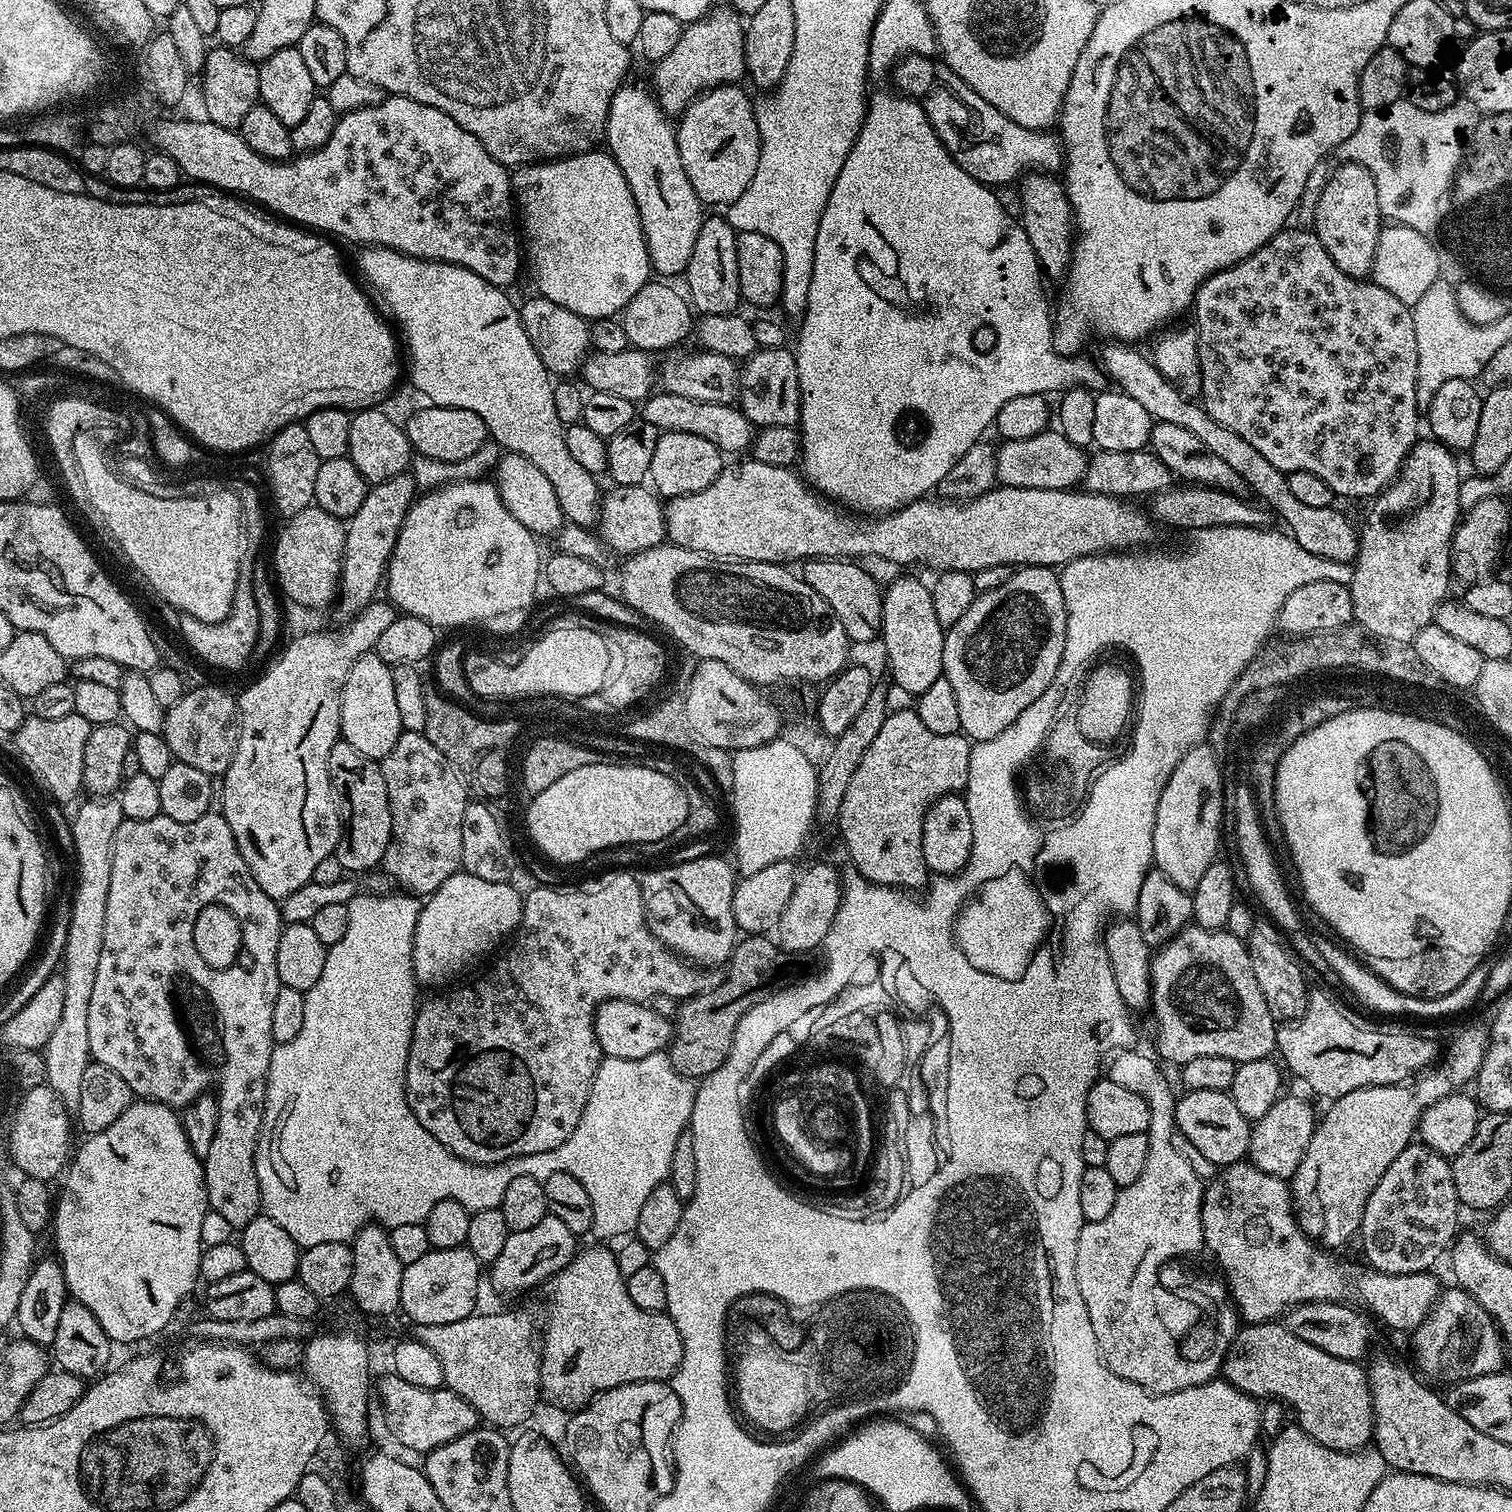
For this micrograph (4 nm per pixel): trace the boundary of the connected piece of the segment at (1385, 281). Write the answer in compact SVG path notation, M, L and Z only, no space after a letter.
M1389 223L1380 229L1380 241L1372 263L1371 283L1382 286L1382 290L1390 290L1398 302L1409 306L1416 304L1430 286L1440 279L1439 264L1441 253L1436 253L1432 240L1418 230L1406 225Z

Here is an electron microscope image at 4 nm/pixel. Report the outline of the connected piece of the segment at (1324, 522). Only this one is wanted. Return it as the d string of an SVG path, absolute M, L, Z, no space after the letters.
M1108 342L1098 355L1098 363L1104 370L1105 377L1112 380L1117 389L1134 398L1145 409L1146 414L1152 416L1153 421L1174 422L1174 426L1182 426L1185 430L1190 430L1190 434L1195 434L1210 450L1210 454L1218 454L1218 458L1230 465L1246 482L1246 486L1263 507L1274 513L1277 521L1281 520L1283 527L1296 539L1298 546L1302 550L1310 550L1310 554L1318 554L1318 558L1330 558L1334 562L1352 564L1356 558L1356 552L1360 548L1360 537L1357 525L1352 525L1336 506L1327 508L1326 506L1310 506L1294 494L1290 494L1290 482L1282 470L1261 454L1254 450L1246 438L1234 434L1234 430L1226 430L1222 422L1214 422L1210 418L1208 411L1199 403L1181 395L1176 387L1169 384L1156 365L1152 363L1147 355L1139 352L1139 347L1128 342Z

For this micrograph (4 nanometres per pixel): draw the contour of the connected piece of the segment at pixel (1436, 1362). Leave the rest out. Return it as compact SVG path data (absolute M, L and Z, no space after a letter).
M1459 1286L1445 1287L1441 1291L1440 1297L1436 1299L1436 1304L1428 1313L1428 1317L1411 1333L1412 1352L1416 1355L1415 1367L1423 1373L1429 1381L1445 1380L1445 1385L1451 1386L1457 1384L1460 1380L1469 1380L1485 1376L1491 1372L1501 1371L1505 1367L1505 1343L1501 1339L1500 1329L1495 1321L1492 1320L1491 1314L1479 1305L1470 1293L1464 1291Z

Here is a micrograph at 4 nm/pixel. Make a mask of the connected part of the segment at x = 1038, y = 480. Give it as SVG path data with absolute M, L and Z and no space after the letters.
M1045 430L1034 438L1005 440L996 448L996 478L1005 488L1072 490L1083 481L1090 456L1058 430Z

